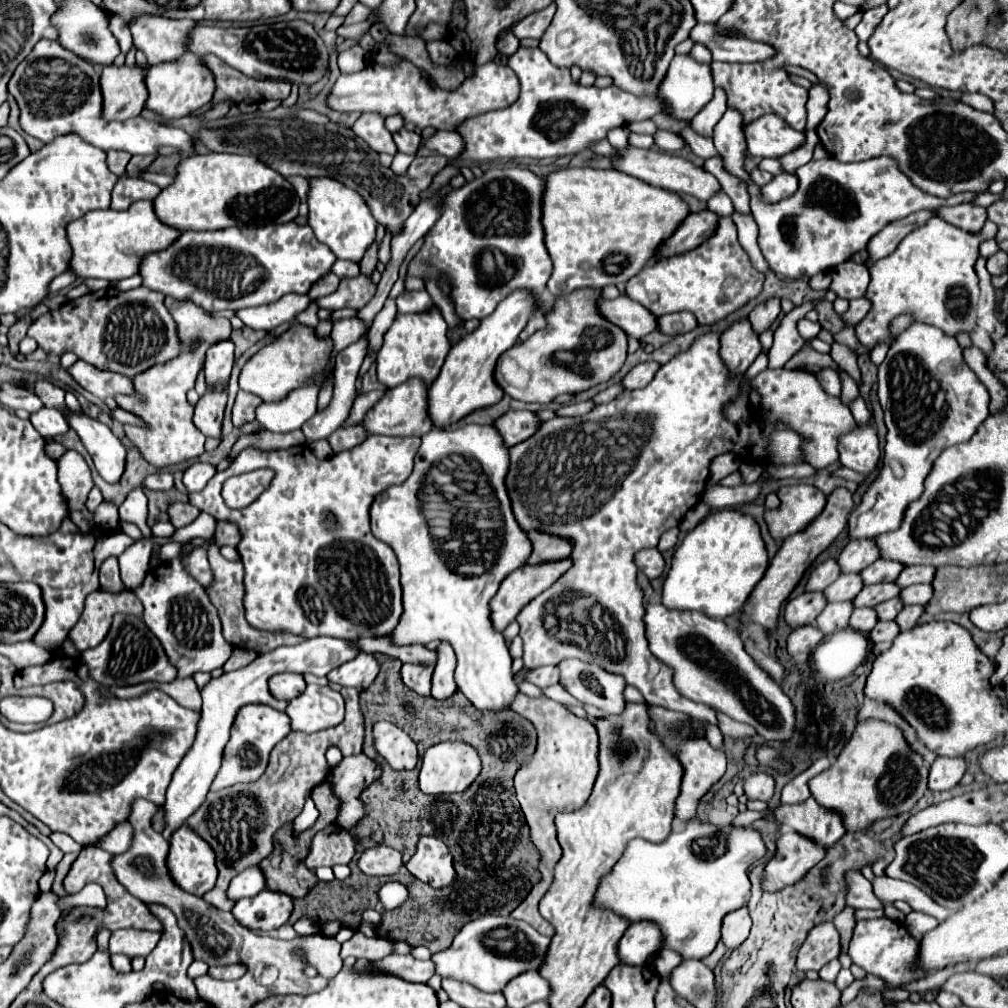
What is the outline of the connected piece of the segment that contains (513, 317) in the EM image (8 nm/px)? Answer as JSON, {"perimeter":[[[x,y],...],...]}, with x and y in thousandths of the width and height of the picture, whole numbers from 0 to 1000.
{"perimeter":[[[519,289],[507,291],[503,297],[499,297],[491,311],[487,311],[483,316],[475,320],[475,324],[469,330],[461,330],[445,348],[441,362],[432,376],[432,382],[426,384],[426,410],[432,424],[441,424],[443,420],[453,420],[461,412],[465,412],[471,406],[479,406],[485,402],[491,402],[497,398],[499,388],[491,380],[489,368],[491,360],[497,350],[507,346],[513,340],[515,330],[531,311],[531,295]]]}

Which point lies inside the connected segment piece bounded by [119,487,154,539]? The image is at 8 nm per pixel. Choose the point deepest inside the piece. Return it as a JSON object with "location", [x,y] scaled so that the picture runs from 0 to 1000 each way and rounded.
{"location":[133,505]}

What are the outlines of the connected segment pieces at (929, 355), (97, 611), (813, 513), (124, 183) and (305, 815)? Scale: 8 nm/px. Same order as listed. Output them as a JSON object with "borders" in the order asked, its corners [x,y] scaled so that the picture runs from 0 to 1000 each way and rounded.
{"borders":[[[[916,320],[900,324],[888,336],[888,342],[882,344],[872,364],[870,392],[882,430],[870,473],[842,511],[844,535],[870,533],[892,525],[900,501],[914,493],[918,473],[932,449],[943,441],[961,438],[981,412],[981,388],[955,358],[947,334],[939,334]]],[[[104,586],[88,588],[84,596],[84,604],[76,620],[68,628],[74,642],[78,646],[84,646],[98,640],[106,630],[106,624],[110,622],[110,614],[116,606],[140,610],[142,600],[130,586],[122,586],[118,590],[110,590]]],[[[777,481],[771,487],[775,501],[759,507],[759,517],[771,537],[799,525],[818,503],[818,489],[807,481]]],[[[120,176],[112,188],[110,207],[126,207],[130,201],[138,197],[154,197],[160,186],[144,178],[124,178]]],[[[307,787],[305,793],[303,793],[303,801],[301,801],[299,809],[293,813],[293,822],[295,822],[297,826],[299,826],[301,822],[307,822],[307,818],[311,818],[311,816],[314,814],[314,811],[316,811],[316,805],[314,805],[311,793],[309,793],[309,787]]]]}

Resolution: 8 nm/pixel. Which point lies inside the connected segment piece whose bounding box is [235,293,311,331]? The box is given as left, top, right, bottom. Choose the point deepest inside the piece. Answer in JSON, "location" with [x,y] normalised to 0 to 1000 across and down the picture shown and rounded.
{"location":[264,314]}

